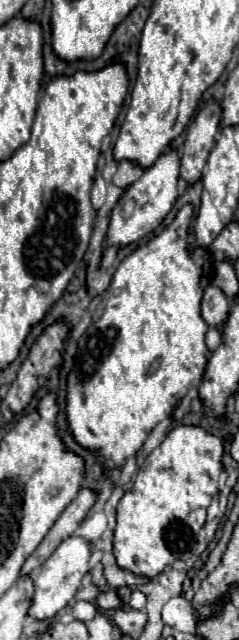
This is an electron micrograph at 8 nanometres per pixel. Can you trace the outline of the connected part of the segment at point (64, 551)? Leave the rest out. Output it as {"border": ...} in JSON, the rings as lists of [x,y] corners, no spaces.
{"border":[[[78,536],[66,538],[44,562],[40,574],[34,580],[34,596],[28,608],[28,616],[34,620],[48,620],[54,618],[60,610],[64,610],[66,604],[74,598],[84,574],[88,572],[88,558],[90,558],[90,544],[84,538]]]}

